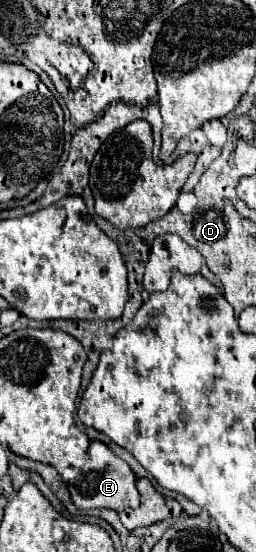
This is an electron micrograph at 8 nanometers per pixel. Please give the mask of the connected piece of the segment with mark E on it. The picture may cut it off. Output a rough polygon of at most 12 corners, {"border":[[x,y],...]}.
{"border":[[105,442],[69,484],[77,508],[137,508],[137,476]]}

